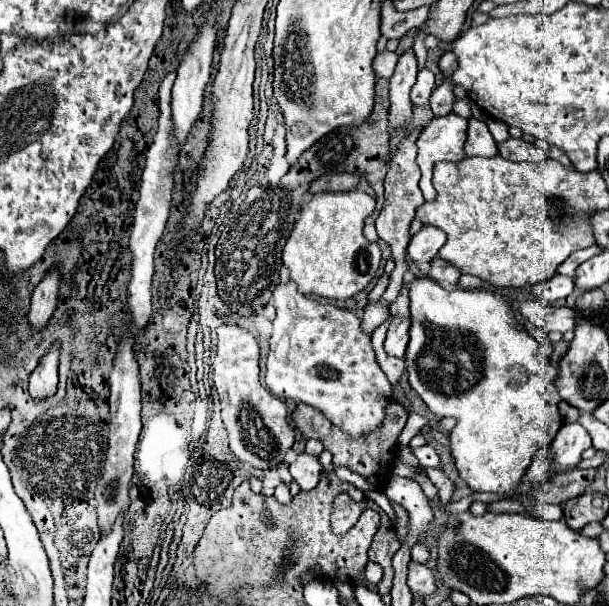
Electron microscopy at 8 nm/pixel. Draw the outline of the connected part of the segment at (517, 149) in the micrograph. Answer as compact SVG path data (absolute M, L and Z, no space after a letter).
M513 137L499 143L499 155L509 161L529 161L529 163L539 163L547 159L547 153L535 147L533 143L527 143L523 139L513 139Z

